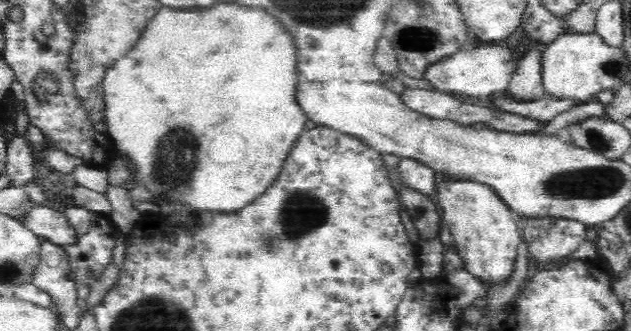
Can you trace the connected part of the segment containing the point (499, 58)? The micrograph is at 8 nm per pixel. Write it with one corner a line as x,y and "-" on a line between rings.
497,43
479,45
446,57
435,65
430,65
425,78
439,91
457,93
457,95
469,97
473,101
493,101
495,96
505,93
511,83
523,57
517,53
518,51
511,51
509,47

